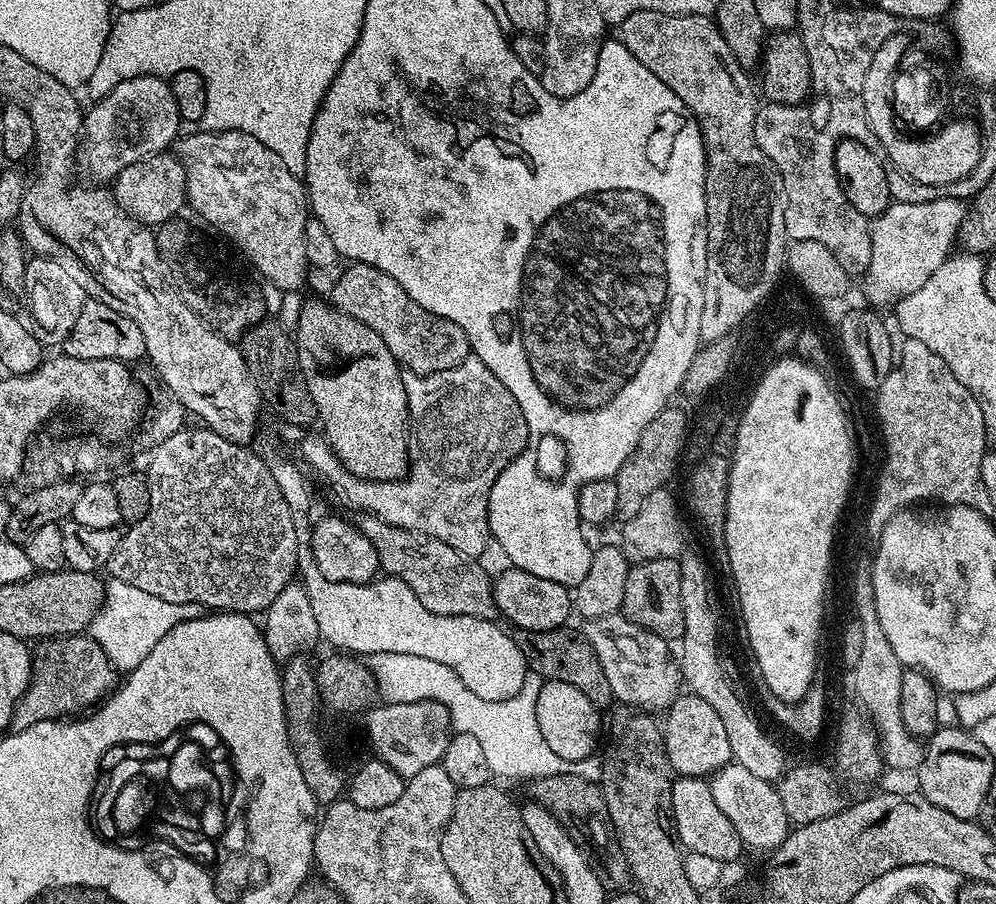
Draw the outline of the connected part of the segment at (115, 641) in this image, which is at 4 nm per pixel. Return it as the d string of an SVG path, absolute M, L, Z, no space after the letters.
M109 579L104 589L104 604L92 619L90 635L92 641L106 654L110 663L118 670L131 670L162 637L184 620L195 620L198 608L195 604L175 605L164 602L161 597L146 594L128 582Z

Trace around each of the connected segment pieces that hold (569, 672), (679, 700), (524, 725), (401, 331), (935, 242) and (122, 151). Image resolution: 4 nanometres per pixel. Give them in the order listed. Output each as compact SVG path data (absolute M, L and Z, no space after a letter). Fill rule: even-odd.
M565 626L554 630L526 630L519 629L514 639L518 650L526 658L529 669L537 677L558 682L568 682L575 689L580 690L589 698L595 708L606 709L607 704L613 703L610 682L606 678L606 670L594 654L594 646L579 632L571 632L571 627ZM537 672L537 673L536 673Z
M680 694L672 701L671 708L667 709L667 716L668 721L663 721L662 724L664 752L673 773L708 778L713 775L714 770L732 760L726 726L722 726L722 718L718 718L710 702L702 702L702 698L691 694Z
M373 652L370 656L370 667L376 679L379 695L387 703L418 702L419 700L437 700L448 708L452 726L456 732L469 732L474 738L480 734L488 734L492 730L506 730L506 726L514 726L524 738L524 782L531 782L538 776L549 776L565 771L566 763L550 750L538 726L535 717L535 702L538 700L541 681L530 678L522 686L520 693L509 700L490 702L486 698L478 698L450 666L442 666L442 662L434 662L431 658L418 658L418 654L396 654L394 652Z
M355 262L347 265L344 277L332 288L330 303L340 312L356 316L358 322L370 326L390 350L397 364L417 372L419 376L434 374L436 371L450 370L458 366L470 353L468 339L450 318L442 318L414 302L390 274L369 264Z
M944 197L921 204L894 202L882 215L875 217L869 229L870 266L862 276L867 303L876 308L892 306L899 303L901 297L920 290L931 274L951 257L967 211L963 201Z
M139 76L118 82L110 94L91 107L84 117L82 160L100 182L111 181L123 168L142 158L171 149L182 132L178 102L174 102L172 85L163 76Z

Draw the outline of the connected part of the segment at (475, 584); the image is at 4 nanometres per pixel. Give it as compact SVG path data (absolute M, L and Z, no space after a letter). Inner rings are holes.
M364 514L361 517L358 527L378 550L380 572L406 582L406 586L418 594L418 602L422 602L426 610L443 616L477 616L483 620L497 615L492 593L494 580L491 575L488 577L479 559L464 556L433 536L390 526L374 515Z

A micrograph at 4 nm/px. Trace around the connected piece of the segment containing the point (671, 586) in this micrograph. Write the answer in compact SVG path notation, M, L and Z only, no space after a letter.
M655 560L632 564L626 578L626 594L622 614L639 628L650 630L669 642L679 641L684 635L684 603L680 560Z

